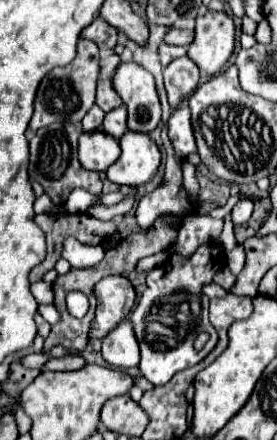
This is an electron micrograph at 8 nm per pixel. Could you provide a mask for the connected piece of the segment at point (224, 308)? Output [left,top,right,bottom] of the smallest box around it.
[201,293,253,365]

